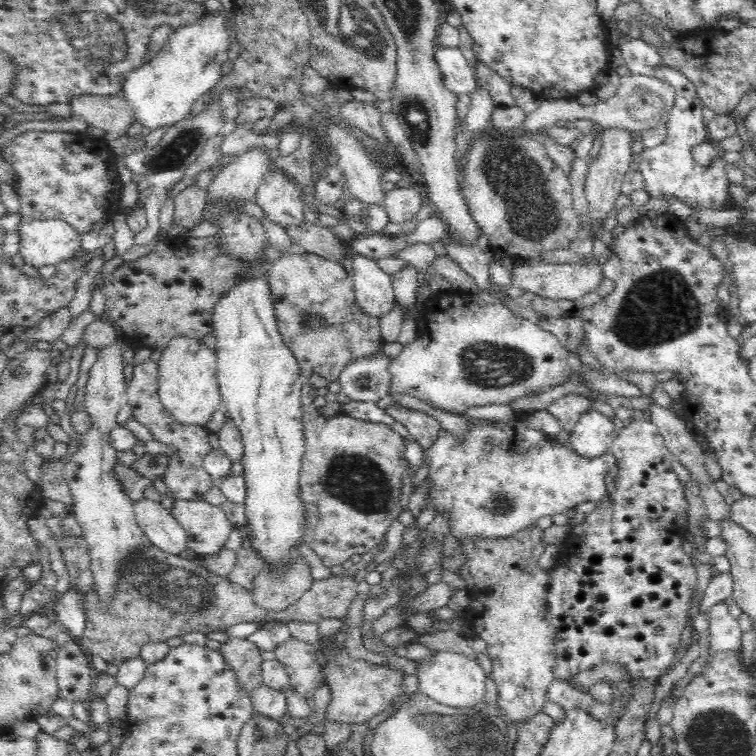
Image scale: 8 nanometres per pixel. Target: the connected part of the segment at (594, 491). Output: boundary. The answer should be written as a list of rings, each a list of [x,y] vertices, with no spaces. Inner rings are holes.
[[[514,413],[506,422],[474,418],[462,436],[442,429],[436,442],[423,450],[423,463],[428,466],[426,507],[434,509],[435,518],[442,515],[448,519],[449,533],[458,542],[466,544],[516,536],[524,528],[534,526],[540,518],[563,514],[585,502],[597,504],[607,491],[604,478],[608,468],[617,462],[610,451],[595,457],[579,455],[570,441],[560,442],[557,435],[530,428],[530,418],[531,415],[524,413]]]

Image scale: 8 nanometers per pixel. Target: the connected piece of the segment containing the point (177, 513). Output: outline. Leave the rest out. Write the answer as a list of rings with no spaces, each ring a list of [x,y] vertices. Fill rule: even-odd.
[[[176,500],[172,517],[184,527],[188,548],[206,557],[226,546],[232,523],[218,506],[205,500]]]

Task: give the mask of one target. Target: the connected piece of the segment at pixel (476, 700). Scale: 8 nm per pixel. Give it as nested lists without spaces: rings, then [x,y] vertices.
[[[436,652],[434,656],[422,660],[419,669],[418,692],[425,693],[436,702],[450,707],[476,707],[486,700],[486,672],[476,663],[476,659],[454,654],[454,652]]]

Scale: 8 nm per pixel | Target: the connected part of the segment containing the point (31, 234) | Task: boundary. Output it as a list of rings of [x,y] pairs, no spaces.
[[[34,220],[20,221],[17,224],[17,233],[20,237],[20,256],[23,262],[34,268],[42,266],[57,266],[64,260],[69,260],[72,252],[81,246],[81,236],[67,222],[63,220]]]

